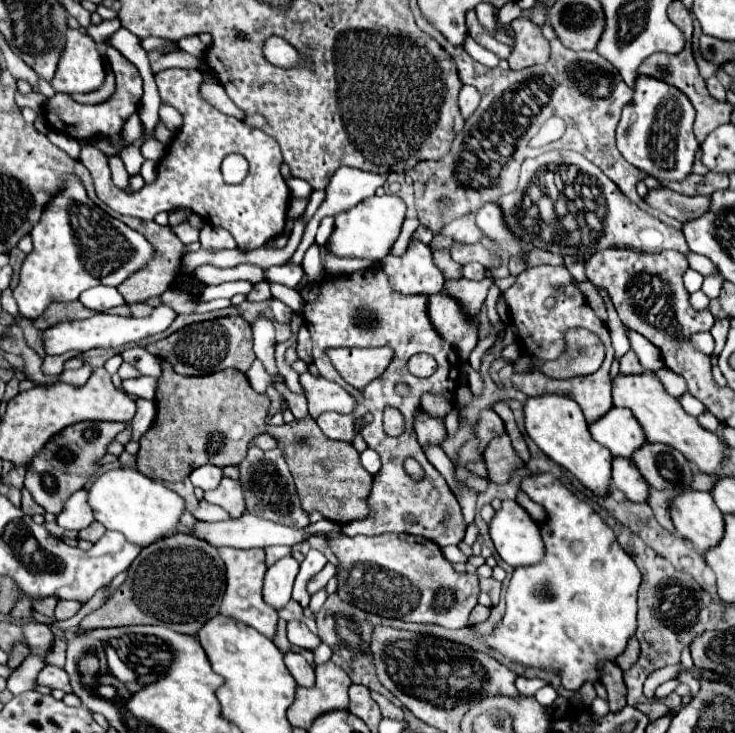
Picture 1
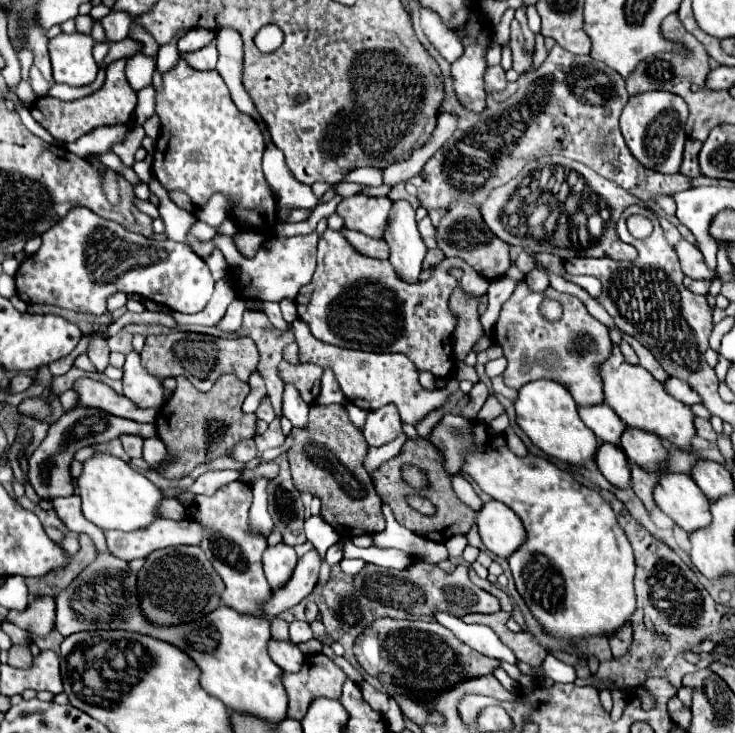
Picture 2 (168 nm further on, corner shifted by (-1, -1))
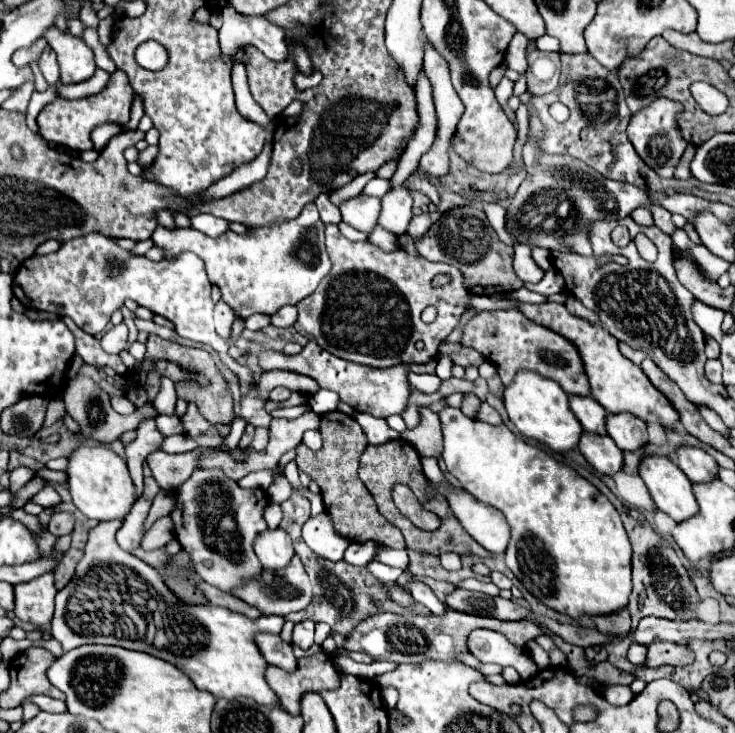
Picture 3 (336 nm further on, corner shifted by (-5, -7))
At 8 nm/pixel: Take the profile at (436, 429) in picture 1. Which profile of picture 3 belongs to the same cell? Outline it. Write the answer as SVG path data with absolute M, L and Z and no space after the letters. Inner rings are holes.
M310 340L300 354L296 356L286 356L280 352L262 352L260 354L260 366L264 370L290 370L298 374L312 376L320 388L332 390L340 396L342 402L352 406L356 412L366 412L378 418L386 418L392 414L402 414L408 408L408 398L412 394L412 386L408 382L408 372L410 364L396 364L390 368L372 368L364 364L356 364L350 360L342 360L324 348L320 348L314 340Z

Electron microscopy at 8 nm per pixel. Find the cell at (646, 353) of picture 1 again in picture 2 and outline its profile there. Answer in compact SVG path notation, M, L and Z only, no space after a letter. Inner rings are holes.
M668 378L668 382L666 382L664 386L666 386L666 390L668 390L672 396L676 396L680 402L684 402L684 404L688 404L688 406L702 402L702 398L698 396L698 392L694 392L694 390L688 386L688 382L684 382L684 380Z

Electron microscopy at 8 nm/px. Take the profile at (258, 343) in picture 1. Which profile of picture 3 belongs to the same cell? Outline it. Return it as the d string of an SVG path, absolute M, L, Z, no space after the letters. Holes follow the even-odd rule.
M308 430L304 432L304 440L302 440L310 450L318 450L322 446L322 438L320 438L320 432L318 430Z

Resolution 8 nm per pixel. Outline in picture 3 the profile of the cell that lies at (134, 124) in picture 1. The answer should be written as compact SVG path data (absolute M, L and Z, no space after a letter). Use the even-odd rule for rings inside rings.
M114 123L102 124L102 126L94 128L94 132L91 134L92 142L94 142L94 150L100 152L100 150L108 144L108 140L110 140L112 136L120 134L120 132L122 132L122 126Z

